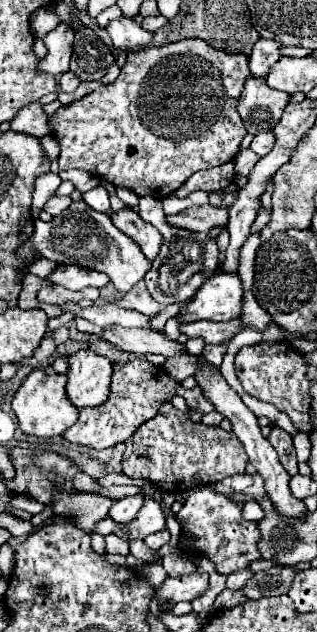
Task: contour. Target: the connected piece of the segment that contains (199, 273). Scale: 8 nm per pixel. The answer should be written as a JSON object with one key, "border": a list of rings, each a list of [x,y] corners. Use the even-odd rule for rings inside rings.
{"border":[[[140,198],[140,212],[138,212],[146,222],[158,228],[158,232],[164,236],[164,244],[160,248],[158,258],[152,262],[152,270],[144,276],[146,288],[150,296],[160,302],[162,306],[170,306],[176,302],[184,302],[196,294],[196,290],[204,284],[206,276],[210,276],[218,268],[218,246],[212,242],[206,234],[190,232],[190,230],[180,230],[172,228],[166,222],[166,214],[162,210],[162,200],[158,198]]]}

